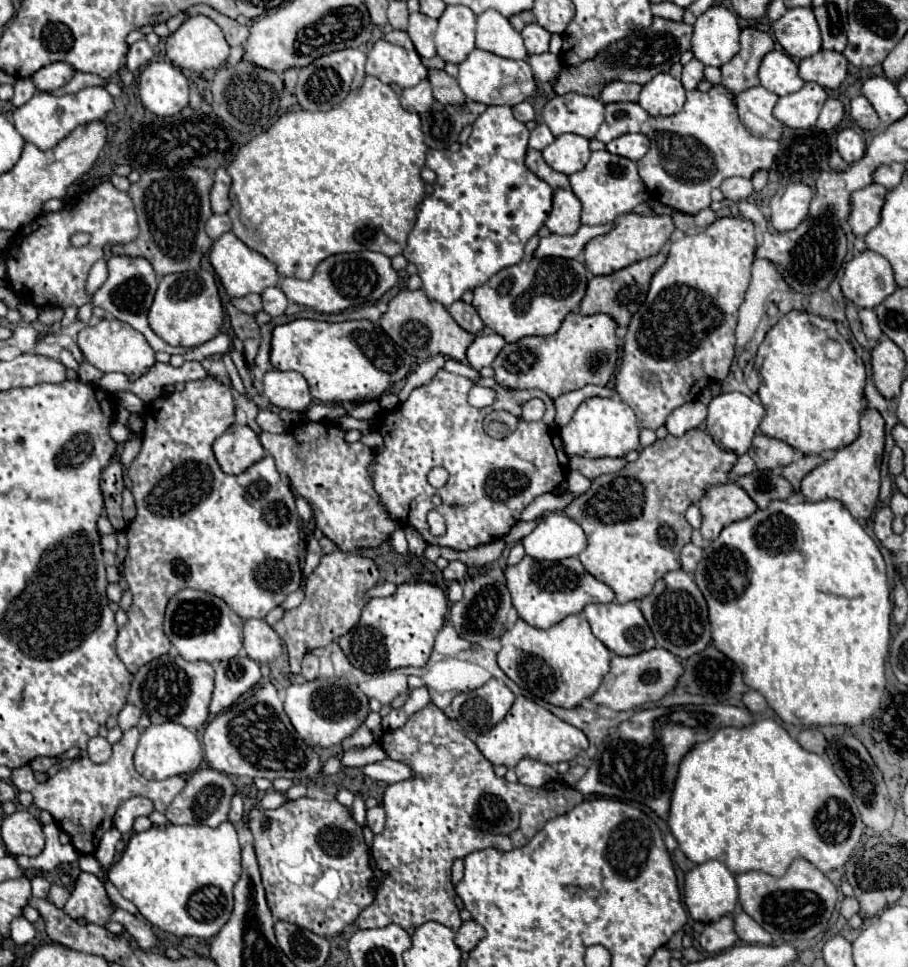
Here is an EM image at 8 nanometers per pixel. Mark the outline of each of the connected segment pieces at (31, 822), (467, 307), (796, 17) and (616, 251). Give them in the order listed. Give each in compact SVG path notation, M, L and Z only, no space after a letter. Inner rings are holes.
M27 810L7 816L1 824L1 838L9 854L39 856L45 846L41 822Z
M459 300L457 304L451 304L447 310L449 310L449 314L453 316L453 320L455 320L463 330L467 330L467 332L471 332L471 334L479 334L479 332L485 328L485 324L481 322L477 310L475 310L471 304L465 304L465 302Z
M789 8L775 24L771 24L771 32L793 58L807 58L821 50L819 24L811 8Z
M631 212L623 214L623 216L617 218L617 226L615 226L613 232L593 238L585 246L587 268L595 276L607 276L607 274L617 272L617 270L621 270L621 268L625 268L633 262L655 256L655 254L661 252L661 248L665 246L665 242L673 234L673 230L675 230L675 224L673 224L671 216L637 216L637 214L631 214Z

